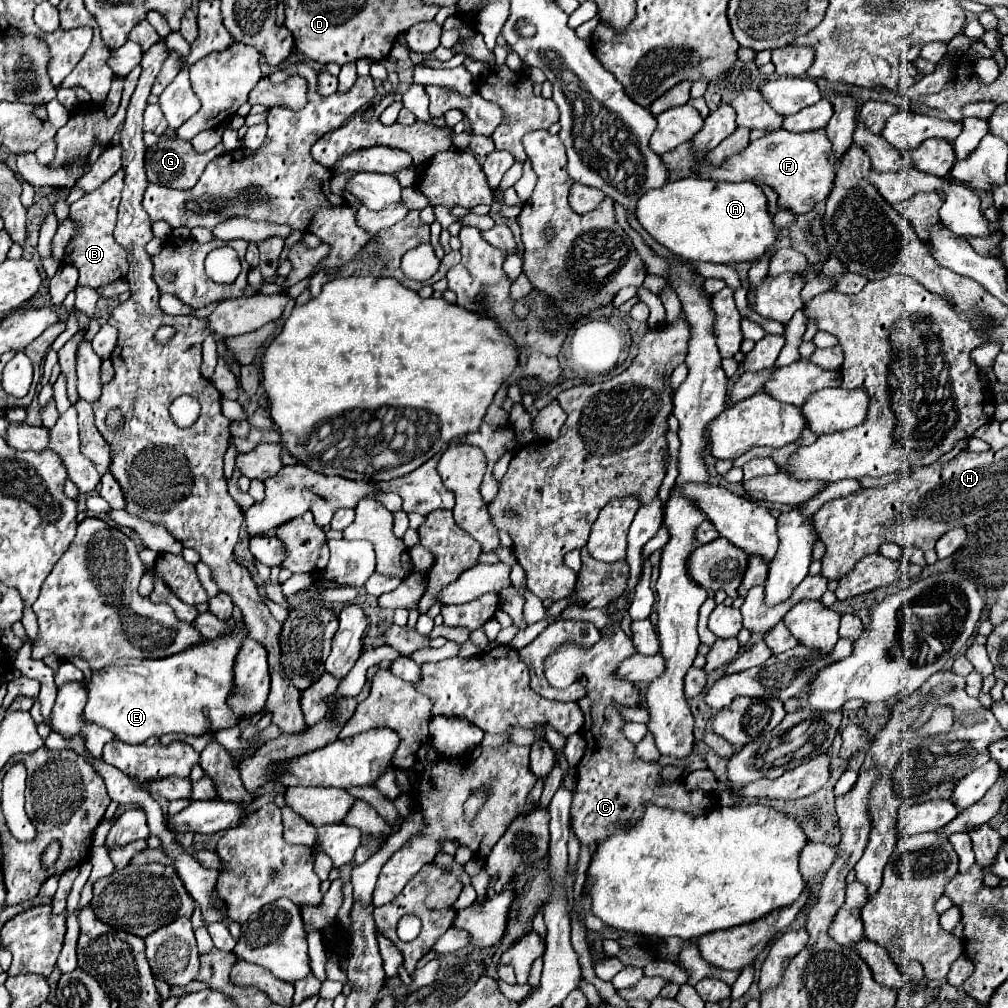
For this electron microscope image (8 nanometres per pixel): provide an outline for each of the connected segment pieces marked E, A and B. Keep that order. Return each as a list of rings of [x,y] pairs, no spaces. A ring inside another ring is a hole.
[[[241,623],[237,631],[221,633],[217,639],[206,639],[197,643],[197,647],[187,647],[185,651],[165,659],[121,659],[119,663],[107,665],[103,671],[95,671],[87,685],[89,699],[85,705],[85,717],[95,725],[113,731],[117,739],[125,743],[145,743],[149,737],[161,737],[167,733],[199,737],[219,729],[231,729],[241,723],[241,717],[233,715],[227,699],[233,695],[233,663],[245,637],[247,631]]]
[[[687,177],[667,181],[661,189],[647,191],[637,201],[637,221],[663,247],[685,261],[743,263],[757,261],[777,241],[767,197],[755,183],[727,183]]]
[[[121,167],[99,189],[71,203],[69,219],[73,219],[77,227],[77,235],[69,241],[63,261],[79,269],[79,285],[101,287],[115,279],[123,279],[127,275],[127,251],[113,239],[113,227],[117,221],[117,207],[121,201],[123,185],[125,185],[125,169]]]

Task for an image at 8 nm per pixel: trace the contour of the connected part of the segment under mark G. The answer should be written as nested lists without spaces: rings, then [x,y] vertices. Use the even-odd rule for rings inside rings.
[[[161,135],[161,141],[147,147],[147,153],[145,153],[147,179],[151,183],[159,183],[159,185],[165,185],[165,187],[171,187],[171,189],[189,189],[197,183],[203,169],[221,153],[225,153],[223,145],[217,145],[215,149],[211,149],[207,153],[195,153],[189,141],[181,141],[179,137],[167,139],[165,135]]]

